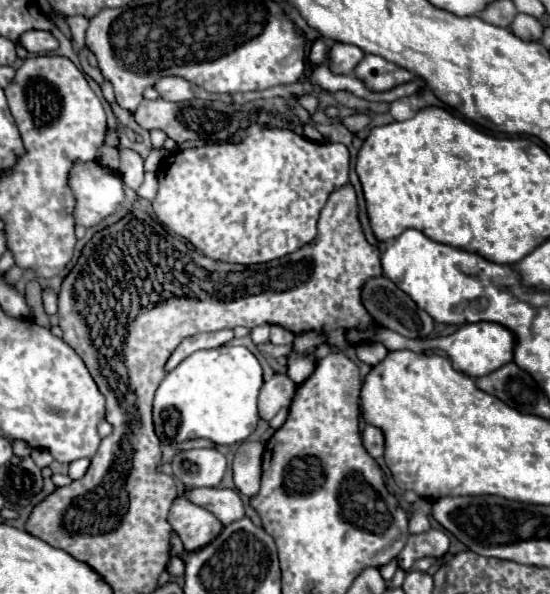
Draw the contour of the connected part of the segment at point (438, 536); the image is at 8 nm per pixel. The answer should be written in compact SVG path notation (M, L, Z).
M431 529L423 535L411 535L403 553L397 557L397 565L403 571L409 571L417 559L423 557L443 557L449 549L449 539L443 531Z

